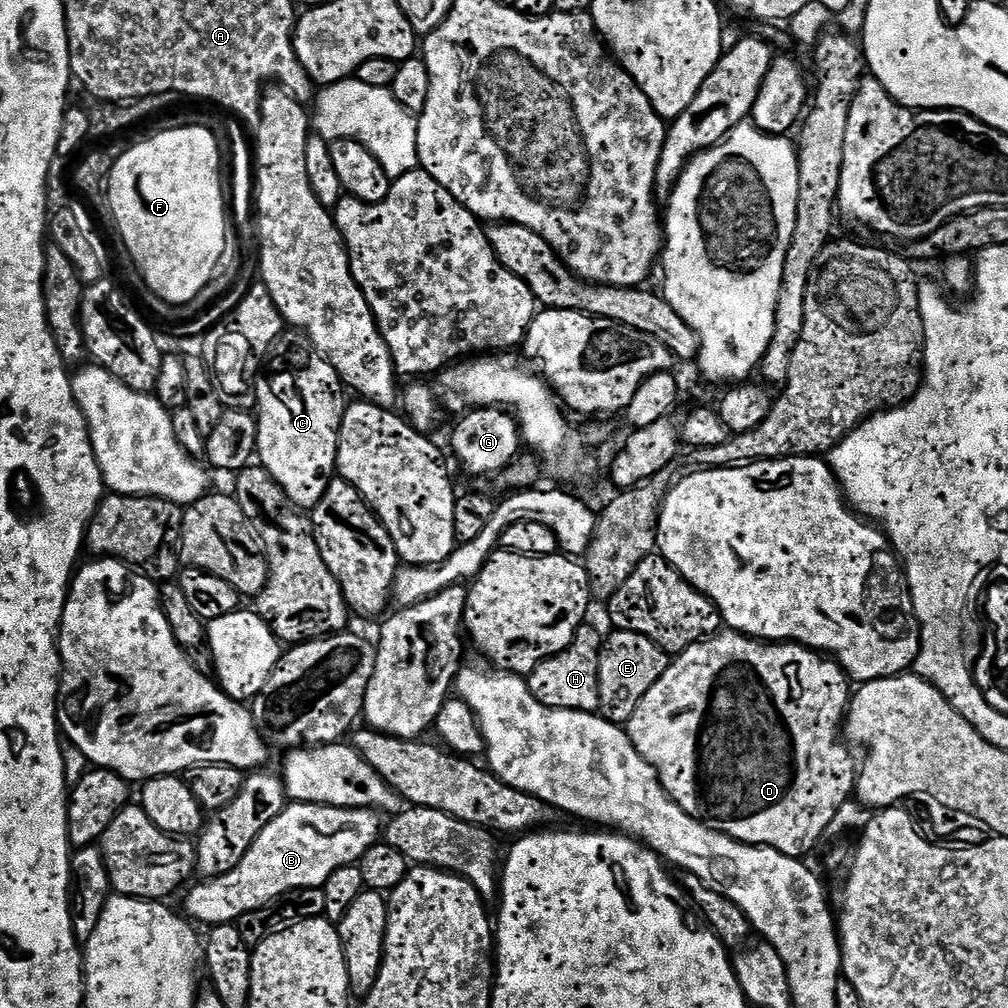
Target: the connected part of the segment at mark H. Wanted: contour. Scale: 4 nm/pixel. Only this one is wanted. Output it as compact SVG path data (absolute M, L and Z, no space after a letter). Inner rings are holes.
M588 622L581 624L570 646L566 646L566 650L541 662L526 678L530 694L534 694L534 698L538 698L542 706L575 712L599 713L598 662L600 661L602 632L591 628L590 624Z

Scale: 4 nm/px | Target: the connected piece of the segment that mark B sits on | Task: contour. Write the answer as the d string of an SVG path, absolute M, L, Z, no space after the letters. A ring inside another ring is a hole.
M289 803L282 814L278 814L278 818L266 825L258 838L254 838L250 850L246 850L246 858L242 858L242 862L238 862L238 866L234 866L230 874L222 874L213 880L201 879L200 884L193 883L193 888L187 889L188 901L184 908L193 916L191 919L197 925L230 924L242 918L242 914L250 914L250 910L273 904L278 897L288 892L302 888L323 888L326 878L330 878L334 870L359 862L366 850L378 843L382 836L380 819L381 813L371 808L335 808L325 804Z

